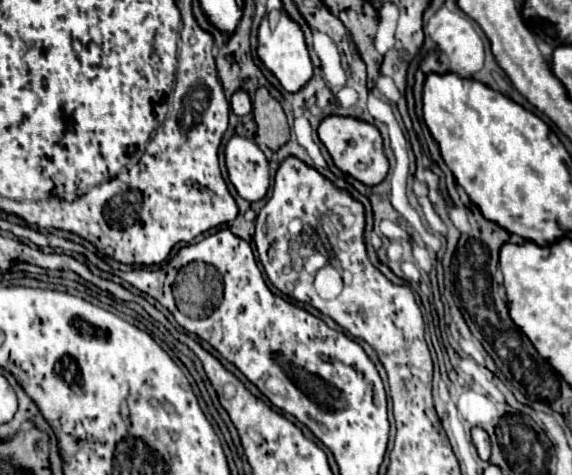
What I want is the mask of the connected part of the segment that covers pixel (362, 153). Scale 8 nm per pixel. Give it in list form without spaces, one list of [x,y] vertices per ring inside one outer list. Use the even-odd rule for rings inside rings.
[[[329,115],[319,125],[319,139],[327,147],[329,155],[333,157],[335,165],[341,171],[349,173],[351,177],[359,179],[365,185],[377,185],[385,179],[385,175],[389,171],[389,161],[383,151],[383,137],[375,125],[355,119],[355,117]]]

